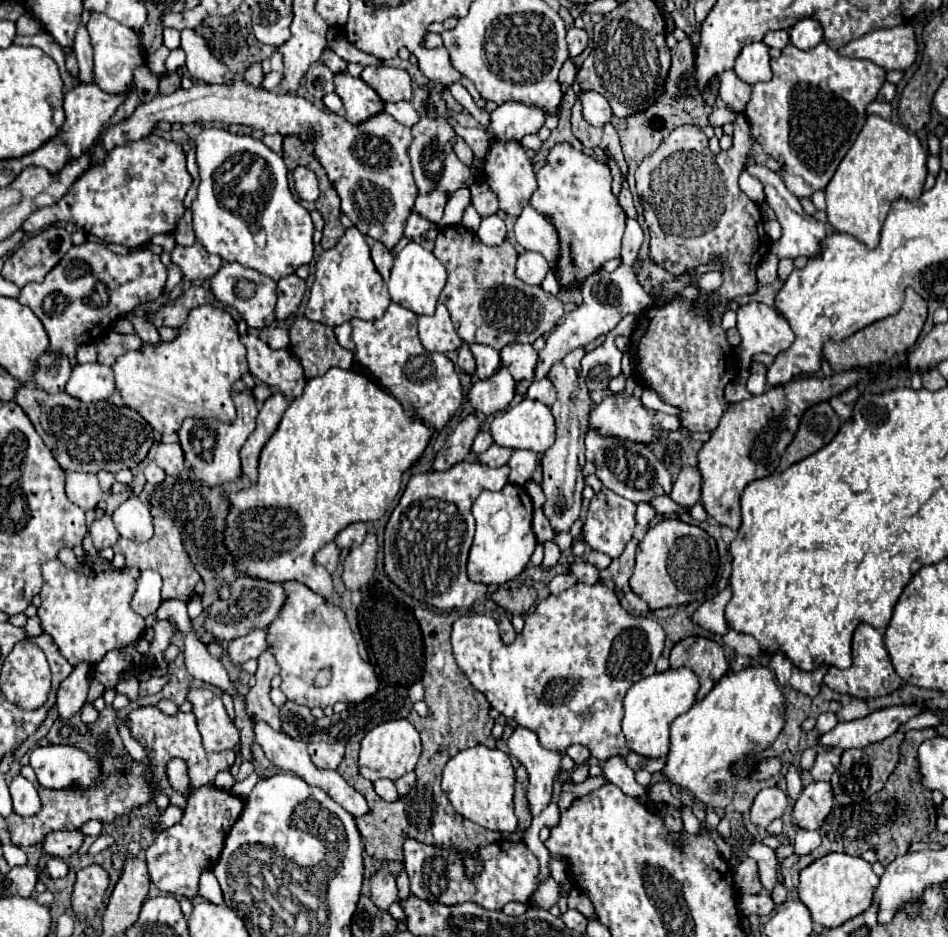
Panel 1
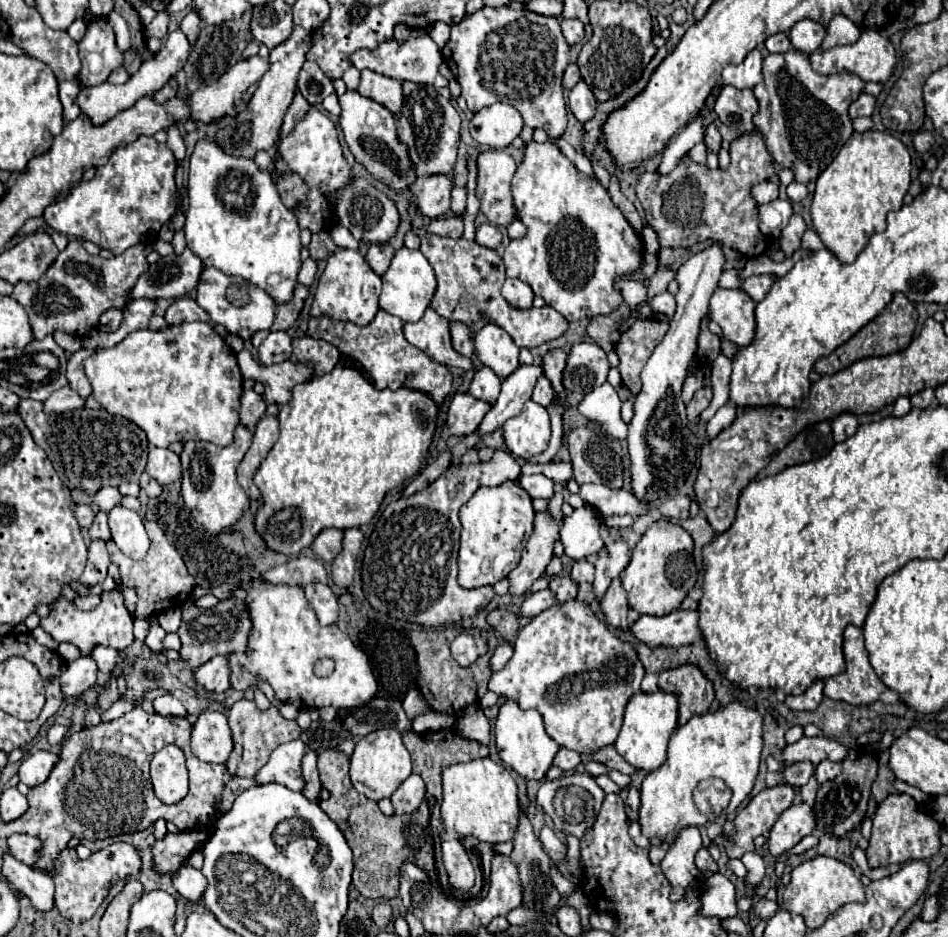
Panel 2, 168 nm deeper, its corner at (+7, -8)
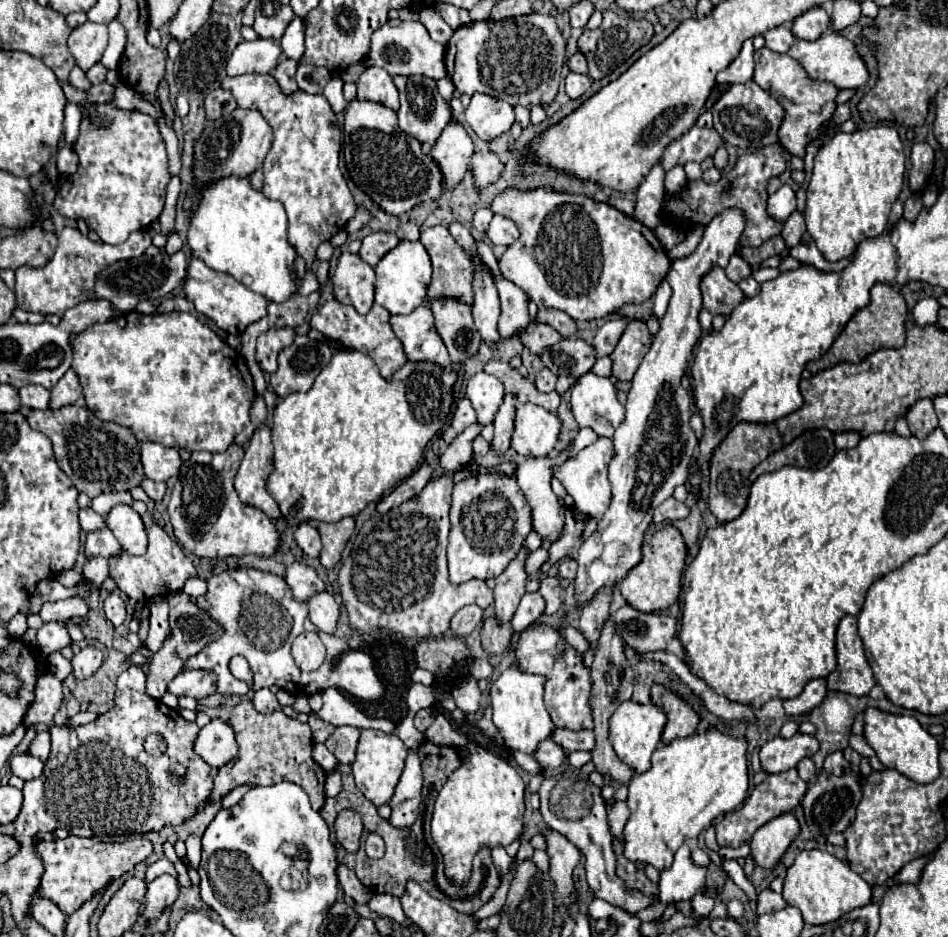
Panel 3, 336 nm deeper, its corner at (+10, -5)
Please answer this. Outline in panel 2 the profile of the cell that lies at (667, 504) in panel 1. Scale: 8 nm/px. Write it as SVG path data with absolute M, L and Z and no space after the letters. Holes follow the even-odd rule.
M585 483L579 487L579 495L585 505L593 507L601 515L633 515L639 517L647 513L647 507L641 507L627 489L611 489L603 483Z

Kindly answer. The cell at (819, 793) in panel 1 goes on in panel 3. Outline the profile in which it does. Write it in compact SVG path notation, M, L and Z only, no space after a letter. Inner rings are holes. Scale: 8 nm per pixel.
M786 812L762 828L752 836L752 858L762 868L774 868L778 860L784 856L790 842L800 834L800 824L792 812Z

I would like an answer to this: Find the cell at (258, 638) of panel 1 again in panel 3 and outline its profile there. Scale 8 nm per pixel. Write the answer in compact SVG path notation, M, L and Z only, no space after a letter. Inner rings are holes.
M184 670L168 684L168 692L172 692L174 696L192 696L196 700L206 698L216 692L214 672Z

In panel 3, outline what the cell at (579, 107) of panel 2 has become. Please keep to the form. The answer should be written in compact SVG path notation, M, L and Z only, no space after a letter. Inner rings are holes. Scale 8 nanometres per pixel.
M570 72L566 76L566 94L572 100L578 100L582 94L586 94L590 90L590 84L592 84L592 80L586 74L574 74L574 72Z

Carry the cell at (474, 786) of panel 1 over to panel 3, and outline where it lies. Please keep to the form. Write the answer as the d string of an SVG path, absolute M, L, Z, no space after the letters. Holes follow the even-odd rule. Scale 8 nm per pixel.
M442 714L436 716L432 726L426 730L426 738L432 738L436 744L468 748L460 768L456 768L442 786L432 816L432 838L444 856L444 874L454 886L466 886L470 882L472 858L482 846L506 848L510 842L520 838L524 818L524 782L506 760L468 740Z

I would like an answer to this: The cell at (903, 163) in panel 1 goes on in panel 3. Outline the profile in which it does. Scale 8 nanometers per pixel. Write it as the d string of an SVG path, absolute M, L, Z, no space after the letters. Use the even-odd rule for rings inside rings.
M890 126L856 130L852 134L836 132L832 138L828 138L822 144L820 152L814 158L812 178L810 178L810 184L806 188L804 218L806 218L808 234L816 240L816 246L824 254L826 260L838 262L842 258L848 258L860 240L880 236L886 230L890 206L902 190L904 170L906 170L904 146L900 142L898 132Z

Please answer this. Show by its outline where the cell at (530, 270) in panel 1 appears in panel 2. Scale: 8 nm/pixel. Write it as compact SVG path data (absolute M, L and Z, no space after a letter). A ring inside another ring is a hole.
M505 279L501 295L515 309L529 309L531 303L533 303L533 291L531 291L531 287L527 283L519 281L519 279Z

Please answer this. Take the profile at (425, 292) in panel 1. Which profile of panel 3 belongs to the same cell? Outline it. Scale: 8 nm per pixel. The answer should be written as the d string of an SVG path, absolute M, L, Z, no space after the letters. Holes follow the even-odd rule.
M400 242L374 268L376 270L376 302L390 314L410 314L424 304L426 288L432 278L432 266L426 248L420 242Z

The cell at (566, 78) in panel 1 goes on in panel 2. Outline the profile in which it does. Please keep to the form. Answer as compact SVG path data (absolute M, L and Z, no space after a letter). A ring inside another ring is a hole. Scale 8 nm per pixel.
M569 65L569 67L565 69L565 75L563 75L563 87L565 87L565 89L571 89L579 79L581 79L579 67L577 67L577 65Z

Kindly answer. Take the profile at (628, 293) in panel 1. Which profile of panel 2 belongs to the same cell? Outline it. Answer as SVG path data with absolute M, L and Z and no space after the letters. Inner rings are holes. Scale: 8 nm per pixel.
M521 365L513 375L509 375L503 381L499 399L495 401L491 411L483 417L481 425L477 427L479 437L499 431L507 419L521 413L523 405L531 399L533 383L537 381L537 375L541 375L541 373L543 373L541 365Z

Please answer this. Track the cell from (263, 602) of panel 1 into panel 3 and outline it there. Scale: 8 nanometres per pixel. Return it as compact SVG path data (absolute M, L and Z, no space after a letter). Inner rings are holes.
M174 592L168 596L168 602L170 602L170 628L172 628L172 634L170 638L164 642L164 646L154 654L152 658L152 664L150 664L150 674L148 674L148 684L146 684L146 692L160 700L166 692L166 686L168 682L182 672L186 660L190 656L196 656L206 644L218 640L224 632L224 628L206 612L206 610L200 610L196 604L190 602L190 596L186 592Z

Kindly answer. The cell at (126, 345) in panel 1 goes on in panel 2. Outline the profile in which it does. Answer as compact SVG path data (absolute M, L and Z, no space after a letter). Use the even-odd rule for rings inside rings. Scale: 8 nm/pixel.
M79 349L71 355L69 363L67 363L67 381L69 381L69 387L73 391L77 391L83 399L89 397L89 381L85 379L85 371L81 367L85 355L91 355L93 351L87 351L87 349Z

